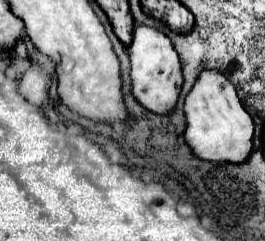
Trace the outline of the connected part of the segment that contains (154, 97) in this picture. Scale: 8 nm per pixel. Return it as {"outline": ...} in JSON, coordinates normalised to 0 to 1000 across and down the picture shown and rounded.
{"outline":[[[513,108],[498,133],[498,174],[483,191],[491,232],[491,332],[498,332],[498,390],[506,407],[566,465],[634,473],[672,415],[679,357],[687,357],[687,274],[664,207],[649,199],[642,158],[566,108]]]}

